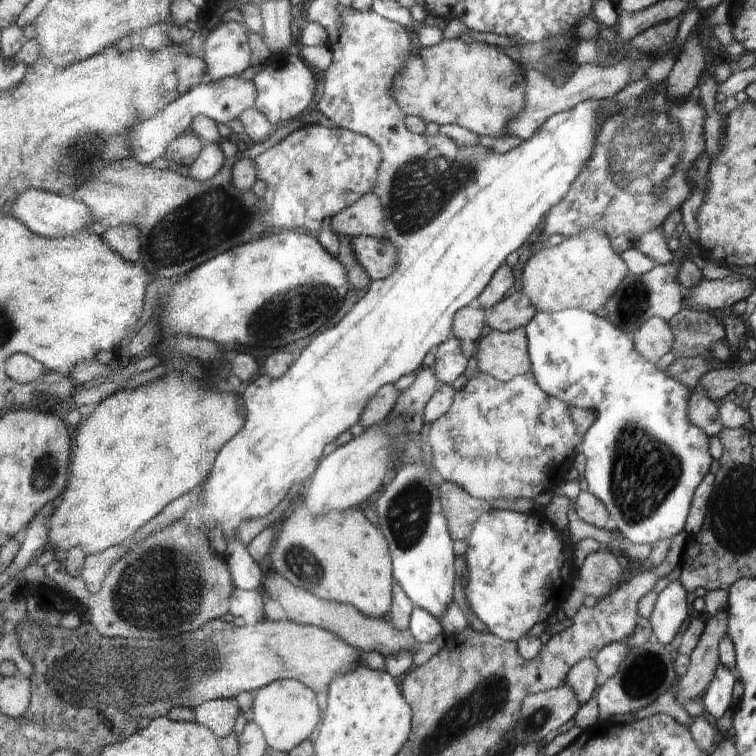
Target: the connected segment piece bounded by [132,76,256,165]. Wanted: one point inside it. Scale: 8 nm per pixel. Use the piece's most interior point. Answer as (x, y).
(225, 100)

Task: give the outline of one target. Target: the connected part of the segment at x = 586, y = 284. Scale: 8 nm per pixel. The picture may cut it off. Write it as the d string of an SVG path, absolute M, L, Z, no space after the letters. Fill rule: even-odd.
M586 230L573 237L556 239L536 250L524 266L522 292L534 303L537 312L558 312L564 309L582 309L592 313L611 301L626 278L626 263L611 245L611 239L600 230Z

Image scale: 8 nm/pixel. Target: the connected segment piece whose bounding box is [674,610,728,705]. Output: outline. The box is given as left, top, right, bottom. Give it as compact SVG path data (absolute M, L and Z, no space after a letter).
M720 610L714 617L705 622L703 636L690 654L690 664L686 674L680 677L676 685L676 700L686 705L701 692L707 690L714 678L714 672L721 665L718 654L718 643L727 635L728 614Z

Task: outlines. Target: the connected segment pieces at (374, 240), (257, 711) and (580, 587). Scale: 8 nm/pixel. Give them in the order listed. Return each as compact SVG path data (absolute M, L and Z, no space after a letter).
M353 236L350 240L350 248L353 248L356 260L368 273L372 281L385 278L392 274L394 264L398 264L398 254L394 250L394 244L385 236Z
M282 679L263 686L255 693L252 720L261 728L265 744L271 750L290 752L310 736L320 722L322 711L311 687L296 679Z
M604 547L588 554L582 566L575 568L578 569L574 580L576 584L572 587L572 594L568 594L568 602L564 603L567 618L576 614L586 596L594 596L599 600L607 596L622 578L618 556L614 556L612 549Z

